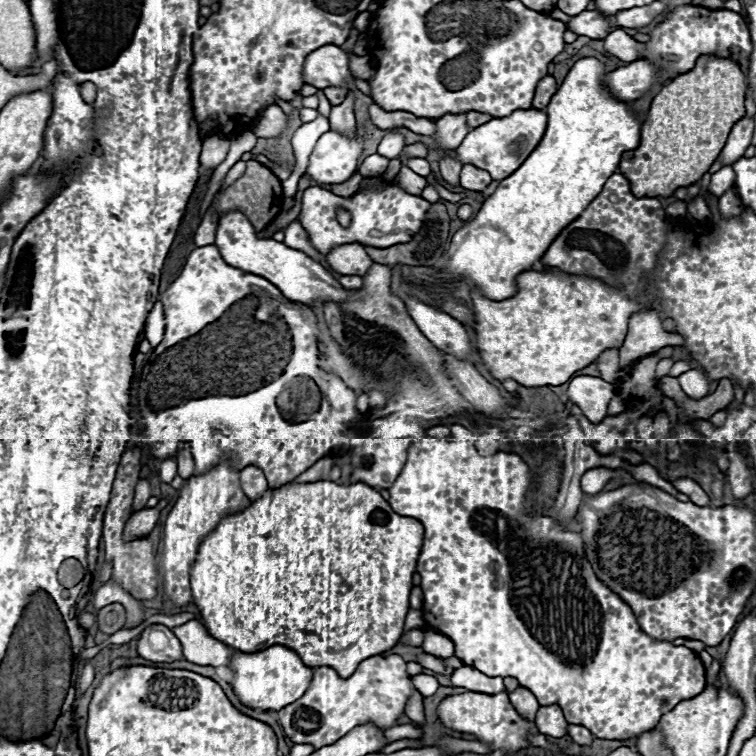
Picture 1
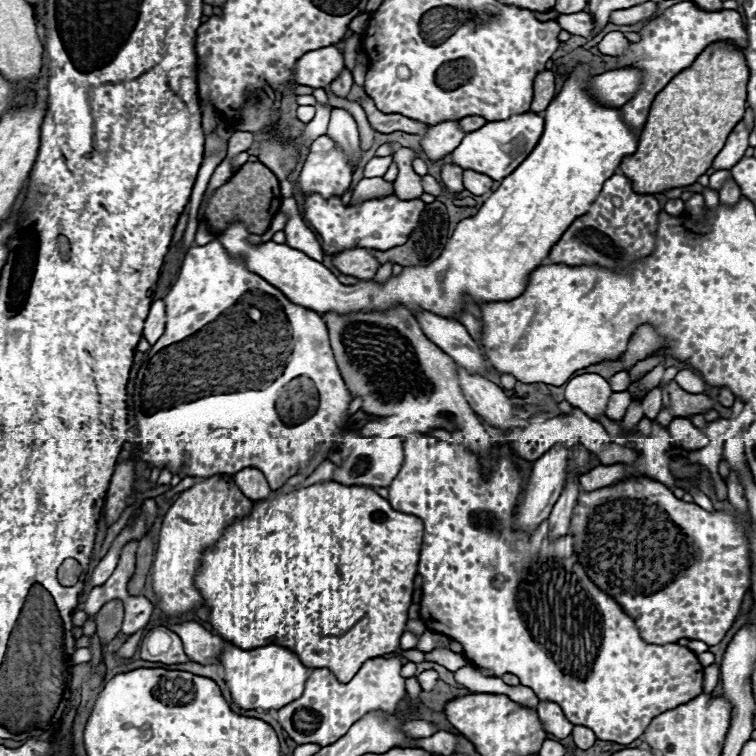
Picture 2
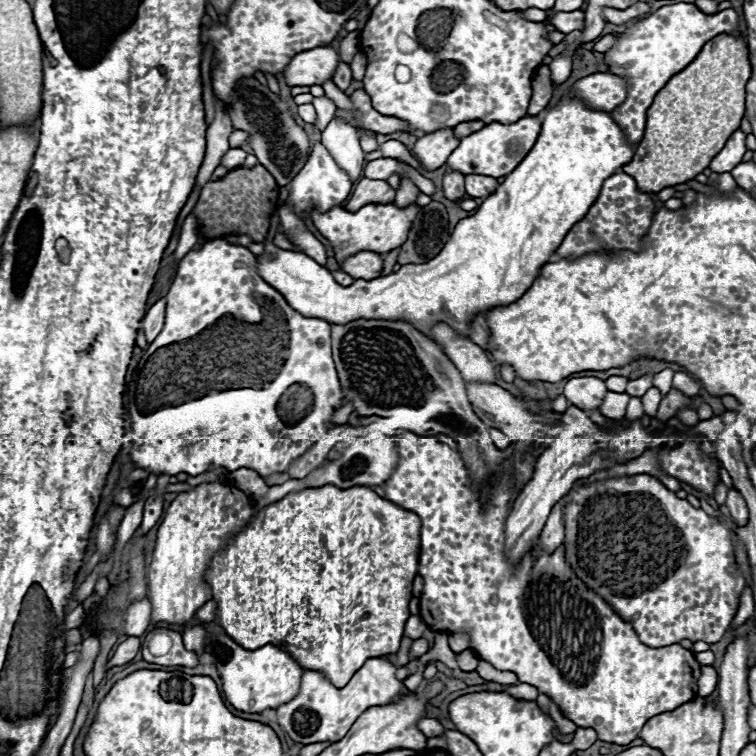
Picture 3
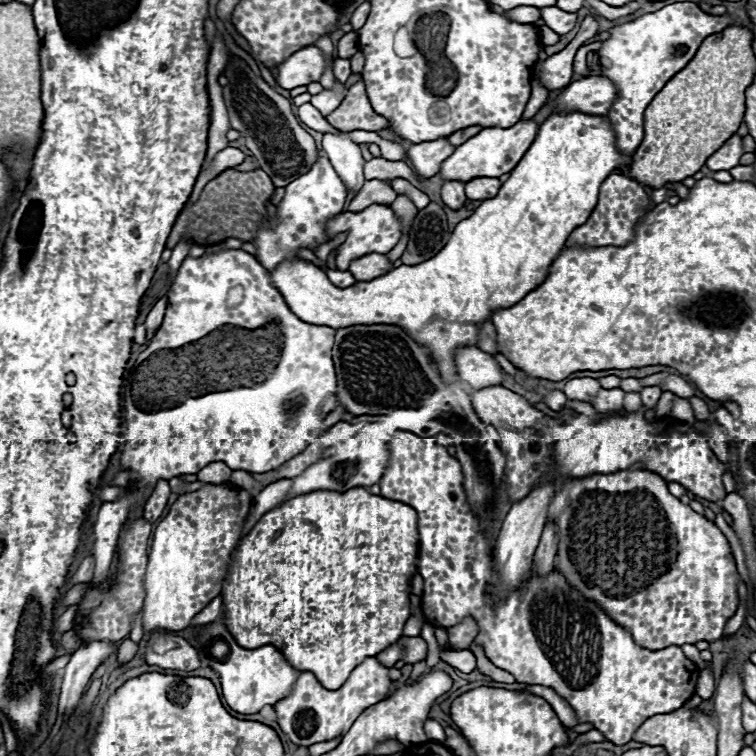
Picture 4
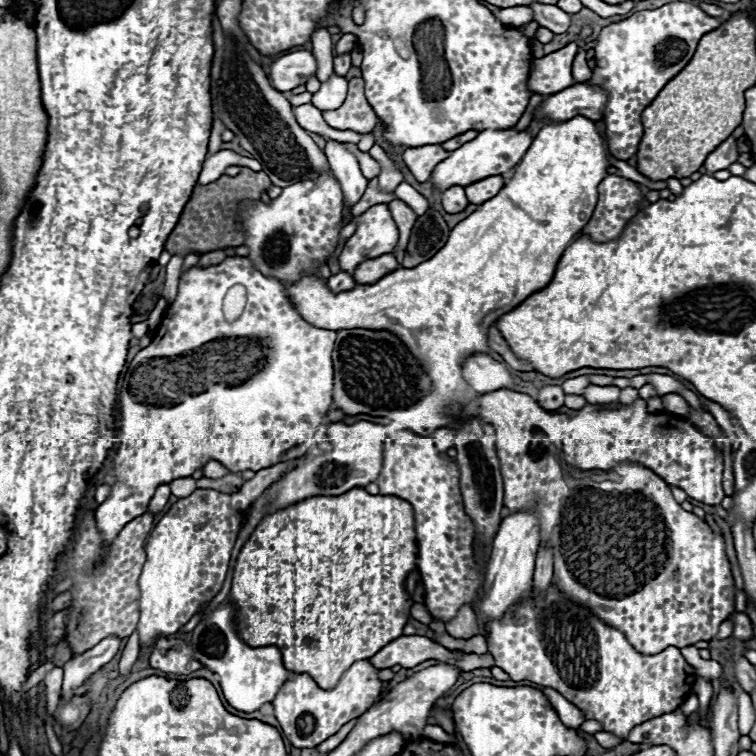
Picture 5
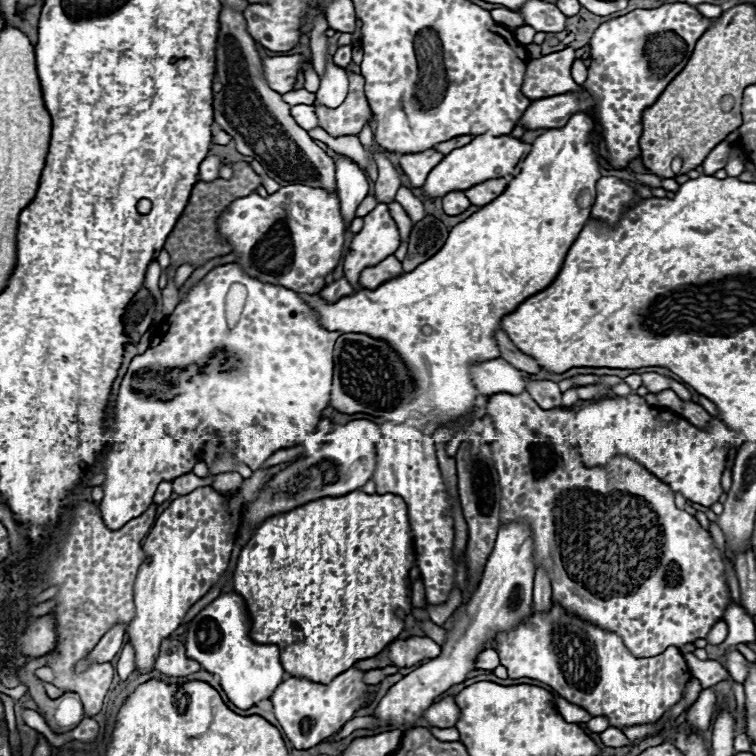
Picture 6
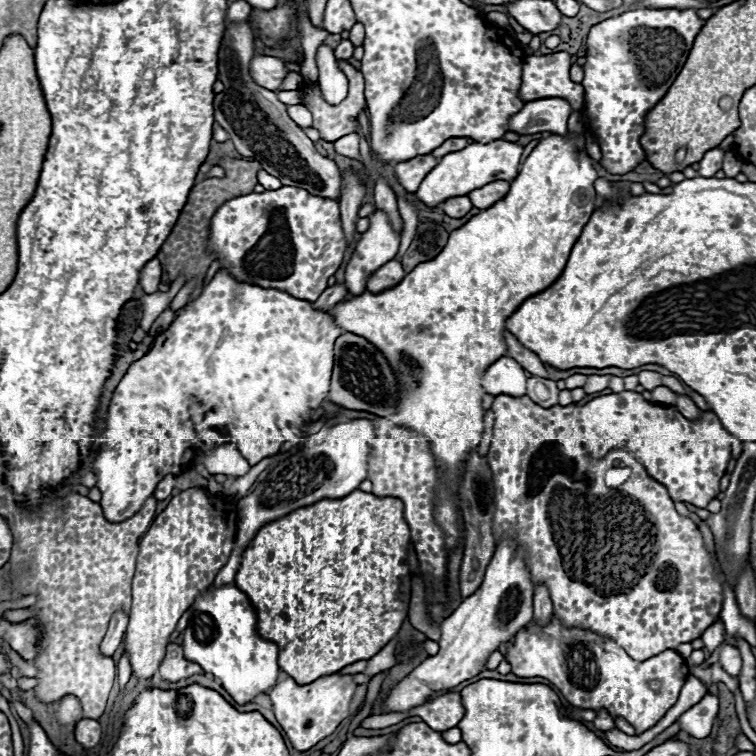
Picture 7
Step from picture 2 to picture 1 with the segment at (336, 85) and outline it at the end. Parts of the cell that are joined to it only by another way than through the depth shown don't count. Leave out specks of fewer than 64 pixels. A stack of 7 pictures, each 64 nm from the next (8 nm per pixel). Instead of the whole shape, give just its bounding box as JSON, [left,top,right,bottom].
[324,86,348,106]

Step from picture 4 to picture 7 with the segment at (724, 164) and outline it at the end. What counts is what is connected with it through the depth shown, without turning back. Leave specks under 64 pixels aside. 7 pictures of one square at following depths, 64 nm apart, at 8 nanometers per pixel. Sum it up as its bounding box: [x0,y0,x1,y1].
[698,148,724,178]

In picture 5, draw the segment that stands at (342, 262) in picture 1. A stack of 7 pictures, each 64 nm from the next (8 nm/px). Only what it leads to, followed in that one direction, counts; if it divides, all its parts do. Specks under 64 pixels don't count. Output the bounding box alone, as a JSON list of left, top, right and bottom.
[354,254,400,284]

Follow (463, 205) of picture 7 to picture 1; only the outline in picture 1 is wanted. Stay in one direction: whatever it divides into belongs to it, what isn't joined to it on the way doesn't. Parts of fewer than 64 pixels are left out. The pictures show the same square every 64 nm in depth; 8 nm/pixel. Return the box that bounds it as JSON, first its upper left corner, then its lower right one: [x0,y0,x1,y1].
[440,156,462,186]

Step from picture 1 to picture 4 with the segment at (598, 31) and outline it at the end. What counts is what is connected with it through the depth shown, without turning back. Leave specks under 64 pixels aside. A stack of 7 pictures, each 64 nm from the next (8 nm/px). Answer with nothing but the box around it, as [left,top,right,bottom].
[540,6,576,34]

